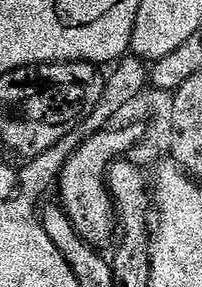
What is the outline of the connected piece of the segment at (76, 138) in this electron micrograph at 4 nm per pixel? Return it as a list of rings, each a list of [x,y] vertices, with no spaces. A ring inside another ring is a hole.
[[[129,54],[122,57],[113,68],[112,74],[106,77],[106,82],[103,94],[100,95],[99,102],[92,108],[91,112],[86,116],[81,125],[77,125],[63,136],[50,149],[45,150],[43,154],[35,157],[30,157],[18,169],[18,189],[20,197],[24,200],[32,200],[34,202],[40,201],[39,198],[58,181],[61,175],[63,165],[70,158],[70,154],[75,151],[84,142],[87,137],[93,136],[95,133],[106,129],[111,115],[120,109],[122,105],[128,103],[130,99],[137,96],[139,92],[147,88],[149,82],[149,68],[148,65],[141,60],[140,57]]]

